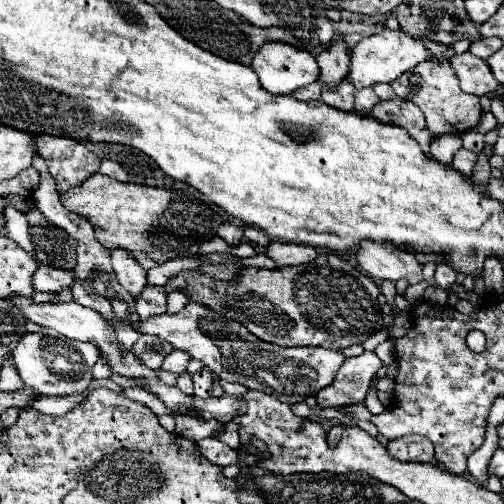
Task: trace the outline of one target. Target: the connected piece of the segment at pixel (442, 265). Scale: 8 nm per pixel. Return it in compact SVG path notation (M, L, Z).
M438 262L434 280L436 280L436 284L438 284L440 288L448 290L448 288L456 282L456 278L458 278L458 274L454 274L454 270L450 270L450 266L446 266L446 262Z

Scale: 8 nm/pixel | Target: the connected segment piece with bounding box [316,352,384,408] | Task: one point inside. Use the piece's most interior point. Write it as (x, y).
(351, 383)

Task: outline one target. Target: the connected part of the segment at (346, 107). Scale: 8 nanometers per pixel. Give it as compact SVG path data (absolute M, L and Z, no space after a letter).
M342 80L342 84L336 90L322 90L322 100L336 110L354 112L354 94L356 88L348 80Z

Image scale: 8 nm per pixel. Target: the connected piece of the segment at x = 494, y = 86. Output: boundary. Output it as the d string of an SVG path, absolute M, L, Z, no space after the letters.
M470 52L464 54L456 54L454 58L450 58L450 64L454 68L454 72L460 78L460 88L468 94L476 94L476 96L496 96L498 90L498 82L494 80L488 64L480 58L476 58Z

